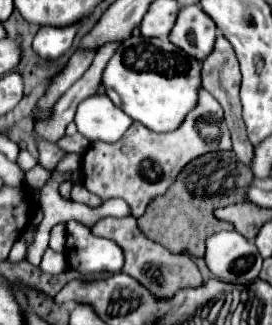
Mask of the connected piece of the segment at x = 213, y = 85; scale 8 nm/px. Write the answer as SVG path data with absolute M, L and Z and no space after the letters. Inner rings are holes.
M217 36L215 48L213 52L205 58L203 62L203 88L223 106L225 110L225 120L227 126L231 130L231 138L233 138L233 152L237 154L237 158L245 164L251 166L253 164L253 144L247 138L247 130L245 124L241 122L241 100L239 100L239 84L241 84L241 72L239 72L239 62L235 56L235 50L231 46L231 42L225 36Z

